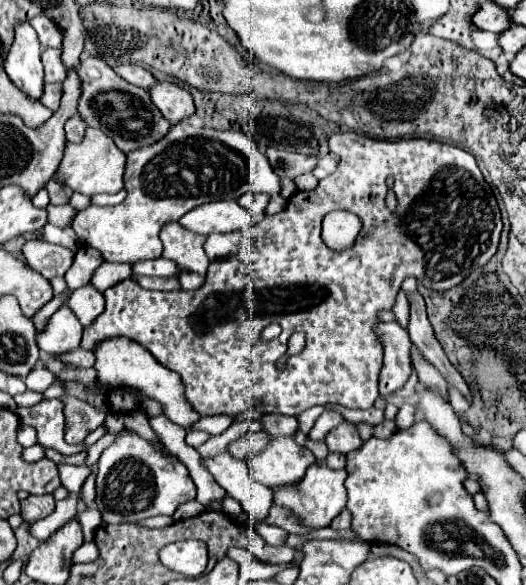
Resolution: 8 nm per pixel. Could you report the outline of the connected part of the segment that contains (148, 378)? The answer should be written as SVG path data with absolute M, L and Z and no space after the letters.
M125 338L105 340L105 344L101 344L101 348L97 348L95 358L97 358L95 370L99 374L99 384L103 388L135 386L135 388L143 390L147 396L159 400L165 406L165 416L183 428L189 428L193 422L197 422L201 418L199 412L189 408L189 400L185 400L185 386L181 384L181 378L173 370L157 364L157 360L151 356L151 352L147 348L141 348L137 342L125 340Z

